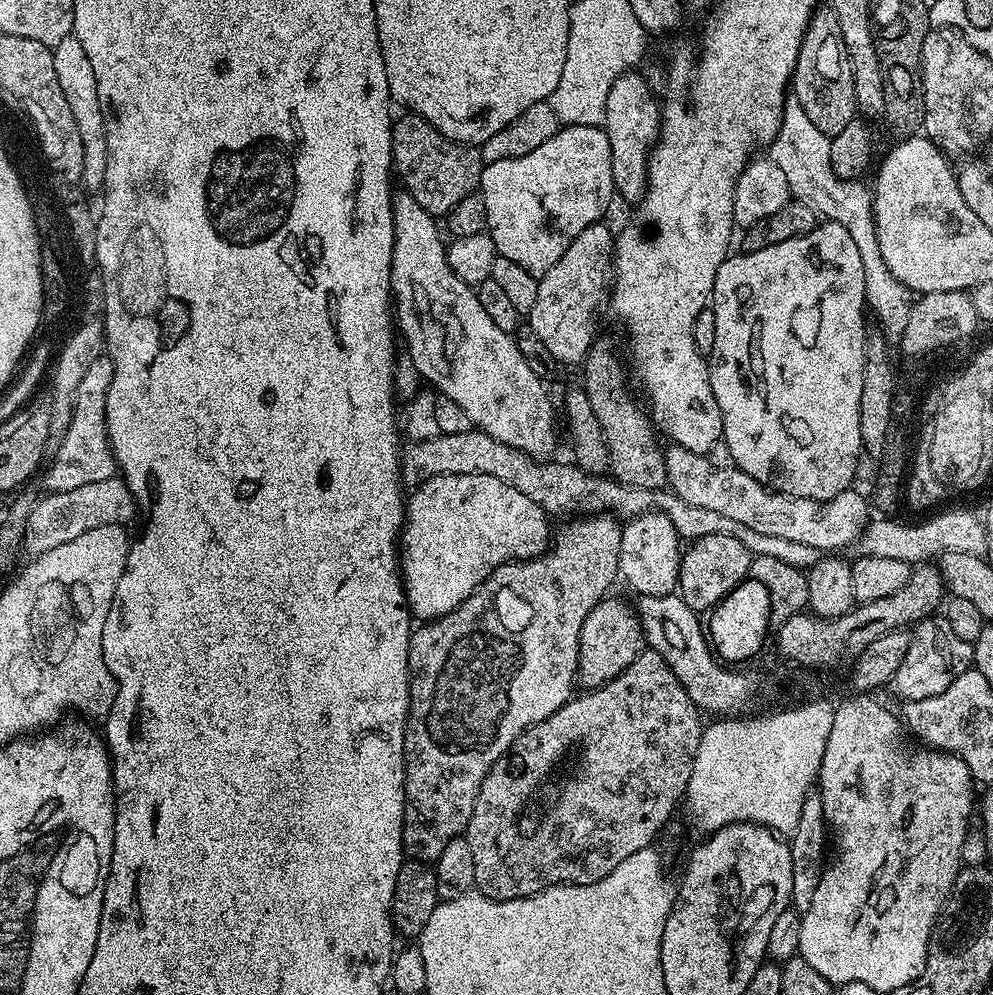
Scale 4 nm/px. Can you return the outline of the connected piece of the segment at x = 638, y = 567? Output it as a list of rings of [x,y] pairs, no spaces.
[[[647,512],[627,521],[620,533],[622,546],[619,575],[633,588],[633,593],[641,596],[673,595],[680,583],[682,541],[670,518],[666,518],[666,514],[661,512]]]

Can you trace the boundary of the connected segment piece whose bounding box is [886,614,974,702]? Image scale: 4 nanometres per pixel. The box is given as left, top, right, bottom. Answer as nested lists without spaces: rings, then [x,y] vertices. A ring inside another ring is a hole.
[[[933,614],[921,620],[915,625],[910,650],[906,650],[906,658],[902,658],[902,666],[894,670],[894,674],[887,682],[887,691],[892,691],[900,702],[934,698],[934,694],[942,694],[946,686],[950,686],[961,674],[973,667],[973,647],[972,642],[963,641],[950,630],[950,622],[943,614]]]

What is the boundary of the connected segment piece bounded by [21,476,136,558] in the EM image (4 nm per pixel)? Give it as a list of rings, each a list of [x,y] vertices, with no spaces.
[[[115,476],[110,479],[102,479],[101,482],[90,482],[89,485],[78,486],[77,489],[66,490],[66,491],[58,491],[51,492],[44,495],[45,497],[40,501],[38,500],[32,507],[31,513],[25,520],[24,524],[24,532],[23,532],[23,542],[21,544],[23,553],[30,554],[29,557],[35,558],[37,556],[41,556],[47,550],[54,550],[57,546],[65,545],[66,542],[72,542],[75,538],[78,538],[81,534],[86,534],[86,530],[97,529],[100,526],[108,526],[108,525],[116,525],[119,524],[121,526],[128,525],[127,523],[133,518],[134,514],[136,515],[136,503],[132,496],[131,490],[126,486],[123,477]]]

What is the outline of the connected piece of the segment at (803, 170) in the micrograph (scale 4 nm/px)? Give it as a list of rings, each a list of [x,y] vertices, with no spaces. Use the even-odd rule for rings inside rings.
[[[794,94],[789,95],[785,99],[784,104],[784,112],[783,112],[783,118],[780,120],[780,126],[779,126],[779,132],[775,136],[775,138],[772,140],[772,143],[769,145],[768,148],[768,156],[769,159],[772,159],[773,162],[775,162],[776,166],[781,167],[782,171],[784,171],[786,175],[786,182],[790,185],[790,190],[793,199],[800,200],[806,202],[808,205],[810,205],[815,211],[822,215],[827,220],[832,220],[838,222],[839,225],[842,225],[846,228],[846,230],[849,231],[850,236],[852,239],[854,239],[854,242],[857,243],[858,247],[858,254],[861,255],[862,259],[862,266],[863,266],[863,274],[864,274],[864,297],[865,297],[865,303],[867,304],[867,307],[869,308],[869,311],[872,313],[874,312],[877,320],[880,322],[879,327],[881,328],[881,331],[884,332],[884,334],[890,338],[899,338],[899,336],[905,332],[906,325],[907,325],[907,319],[910,318],[910,310],[912,309],[912,302],[914,299],[914,293],[911,288],[908,288],[904,283],[898,282],[896,278],[894,278],[894,274],[892,271],[889,270],[889,268],[886,266],[886,262],[882,259],[882,252],[880,250],[880,247],[878,245],[878,236],[877,236],[877,226],[874,222],[874,216],[873,216],[873,191],[871,190],[871,187],[868,185],[868,187],[864,186],[864,182],[859,180],[843,180],[840,177],[838,177],[836,174],[833,173],[833,167],[830,165],[830,140],[831,137],[826,136],[822,134],[820,130],[816,126],[814,126],[814,122],[810,121],[810,118],[807,117],[806,112],[802,109],[801,103],[798,102],[796,96]]]

